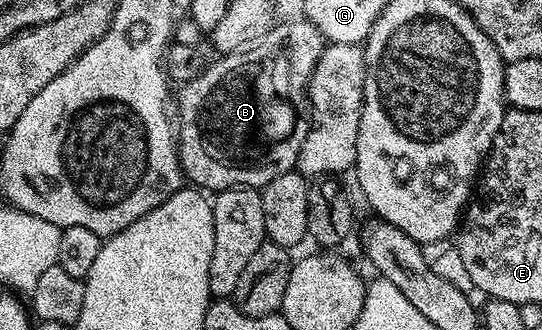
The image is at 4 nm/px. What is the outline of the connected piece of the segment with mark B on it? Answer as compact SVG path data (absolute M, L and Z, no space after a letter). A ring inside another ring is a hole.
M306 18L277 23L272 32L254 50L230 52L213 59L204 71L179 85L180 97L174 104L180 107L178 116L178 147L180 167L185 177L197 189L255 188L262 190L278 174L296 168L298 154L313 126L314 113L308 97L308 79L323 54L326 41Z

